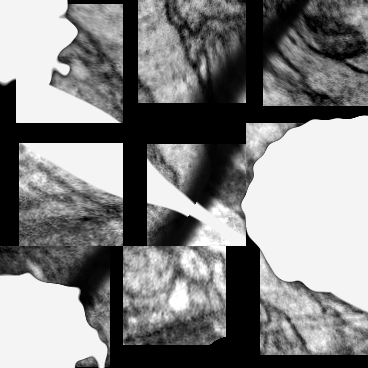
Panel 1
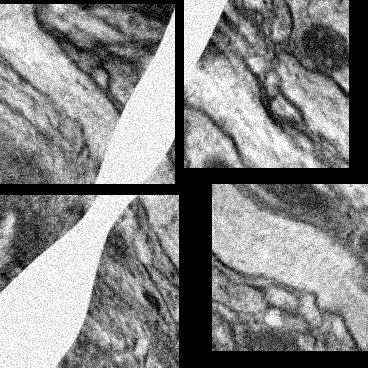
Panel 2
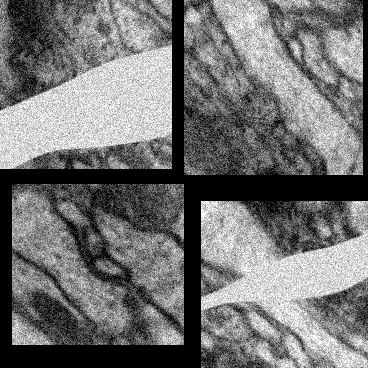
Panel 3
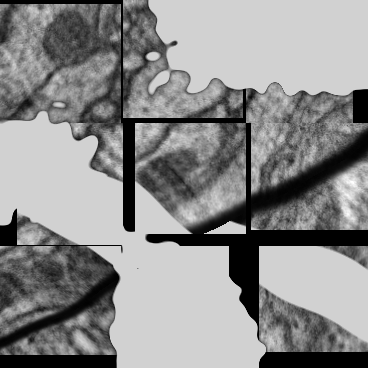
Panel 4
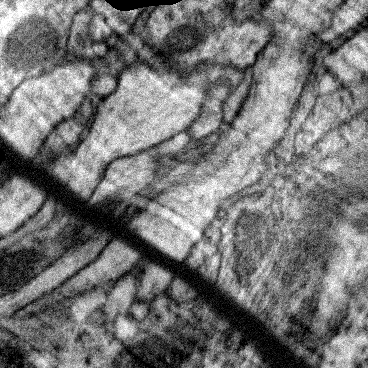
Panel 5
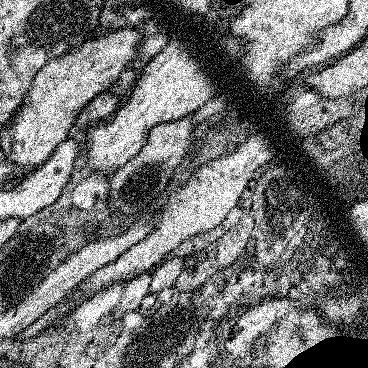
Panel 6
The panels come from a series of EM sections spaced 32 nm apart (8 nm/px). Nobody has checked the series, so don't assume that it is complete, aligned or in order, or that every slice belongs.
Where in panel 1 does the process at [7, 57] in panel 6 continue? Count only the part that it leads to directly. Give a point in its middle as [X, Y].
[360, 36]

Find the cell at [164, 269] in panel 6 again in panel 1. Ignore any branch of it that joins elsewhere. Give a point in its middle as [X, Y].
[189, 261]

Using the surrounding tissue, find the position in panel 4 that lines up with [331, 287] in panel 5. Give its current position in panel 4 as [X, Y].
[347, 196]

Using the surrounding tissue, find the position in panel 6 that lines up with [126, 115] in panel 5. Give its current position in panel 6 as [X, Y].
[176, 71]

